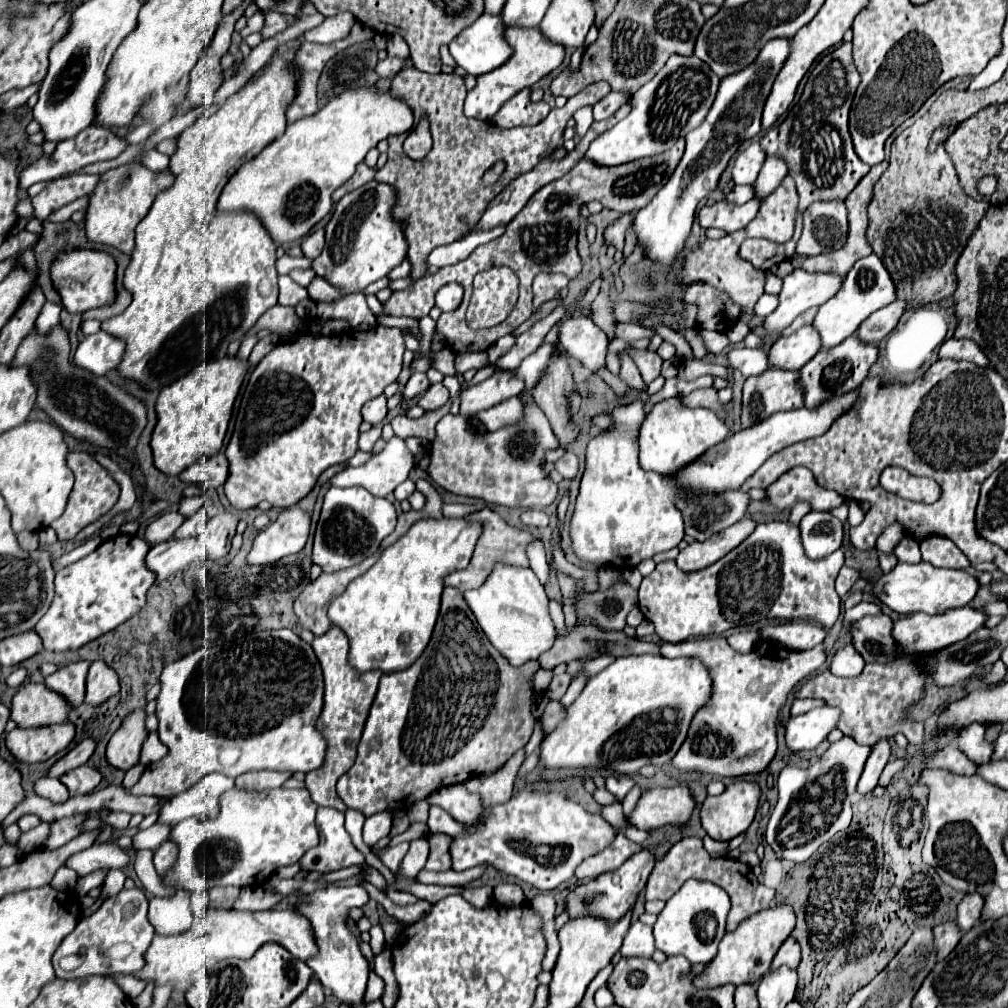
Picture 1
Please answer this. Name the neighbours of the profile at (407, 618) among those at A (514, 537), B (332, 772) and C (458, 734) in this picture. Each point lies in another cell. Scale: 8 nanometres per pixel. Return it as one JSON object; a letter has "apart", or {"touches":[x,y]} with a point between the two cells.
{"A":{"touches":[472,552]},"B":{"touches":[348,652]},"C":{"touches":[428,642]}}

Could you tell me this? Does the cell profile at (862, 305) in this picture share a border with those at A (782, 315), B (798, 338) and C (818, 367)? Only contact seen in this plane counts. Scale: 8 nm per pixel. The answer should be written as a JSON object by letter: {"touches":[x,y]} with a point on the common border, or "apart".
{"A":{"touches":[834,294]},"B":{"touches":[818,335]},"C":{"touches":[839,343]}}

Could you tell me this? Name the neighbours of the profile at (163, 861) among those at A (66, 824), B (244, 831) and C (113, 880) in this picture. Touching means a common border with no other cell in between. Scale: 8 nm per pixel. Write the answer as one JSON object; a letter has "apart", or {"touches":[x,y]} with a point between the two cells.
{"A":"apart","B":{"touches":[177,849]},"C":"apart"}

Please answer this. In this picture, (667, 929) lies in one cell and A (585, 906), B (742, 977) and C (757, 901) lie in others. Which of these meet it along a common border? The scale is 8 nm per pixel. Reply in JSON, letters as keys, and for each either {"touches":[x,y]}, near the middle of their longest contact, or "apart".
{"A":"apart","B":{"touches":[717,948]},"C":{"touches":[711,882]}}

